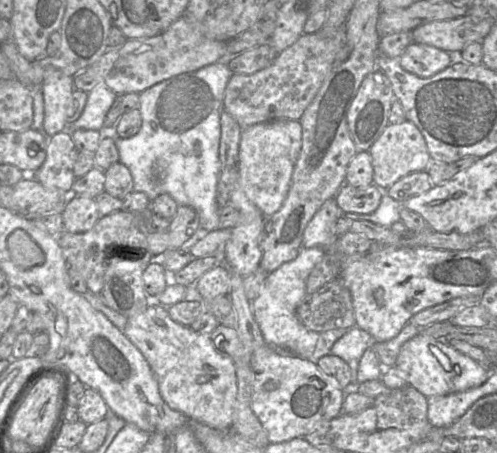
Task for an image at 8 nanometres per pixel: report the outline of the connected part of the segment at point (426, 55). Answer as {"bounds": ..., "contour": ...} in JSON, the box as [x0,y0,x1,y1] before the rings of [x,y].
{"bounds":[400,43,456,78],"contour":[[[421,43],[410,44],[400,57],[406,71],[421,78],[429,78],[448,68],[456,59],[447,51]]]}

